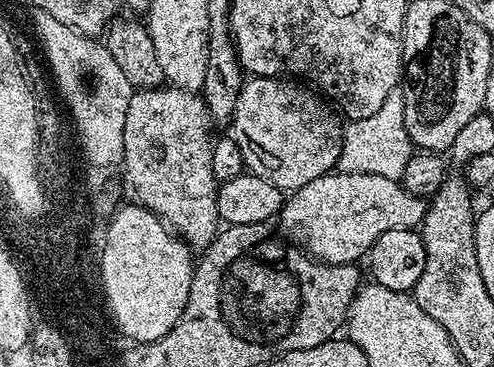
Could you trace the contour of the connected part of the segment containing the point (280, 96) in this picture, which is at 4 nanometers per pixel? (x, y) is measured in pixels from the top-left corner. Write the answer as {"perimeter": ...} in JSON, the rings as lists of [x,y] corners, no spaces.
{"perimeter":[[[248,76],[240,87],[236,107],[229,120],[229,136],[241,151],[246,172],[273,183],[278,189],[294,191],[305,187],[305,183],[313,183],[313,179],[332,172],[338,166],[344,131],[338,120],[336,110],[306,84],[283,77]]]}

